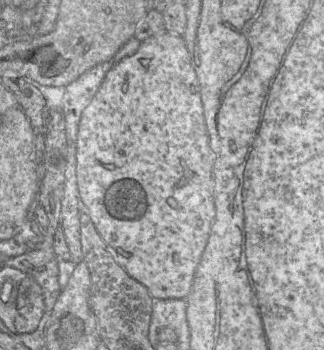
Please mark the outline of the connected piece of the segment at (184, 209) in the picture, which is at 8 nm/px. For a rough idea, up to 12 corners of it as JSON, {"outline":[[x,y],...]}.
{"outline":[[182,36],[107,73],[81,206],[154,300],[186,300],[214,155]]}

